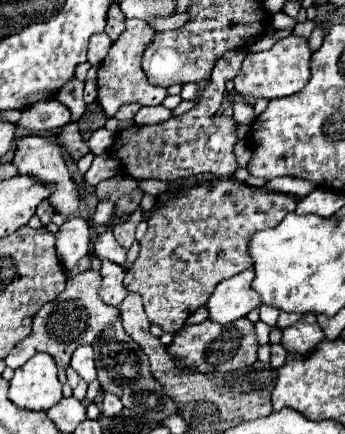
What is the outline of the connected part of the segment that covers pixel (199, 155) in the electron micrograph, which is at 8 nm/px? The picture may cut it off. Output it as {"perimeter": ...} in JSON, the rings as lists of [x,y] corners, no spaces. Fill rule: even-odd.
{"perimeter":[[[239,48],[227,52],[223,60],[217,60],[211,80],[199,92],[199,102],[181,116],[171,116],[169,120],[155,126],[131,126],[117,134],[117,142],[113,146],[113,154],[123,162],[123,172],[141,180],[155,178],[173,182],[177,178],[193,178],[199,174],[213,176],[231,176],[239,166],[235,160],[235,144],[237,144],[237,122],[231,118],[223,118],[223,126],[215,118],[217,108],[223,102],[225,82],[235,78],[241,70],[241,62],[247,50]]]}

